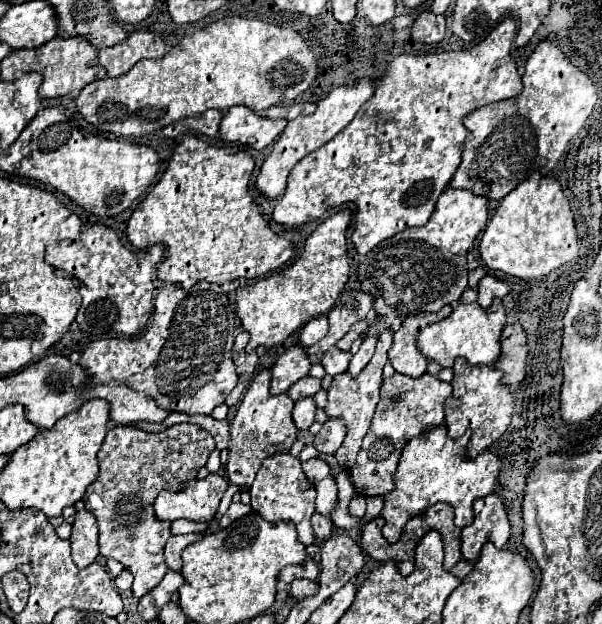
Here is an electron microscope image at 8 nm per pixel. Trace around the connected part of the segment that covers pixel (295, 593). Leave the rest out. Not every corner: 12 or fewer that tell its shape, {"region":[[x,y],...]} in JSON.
{"region":[[295,579],[289,597],[301,601],[315,595],[315,581]]}

